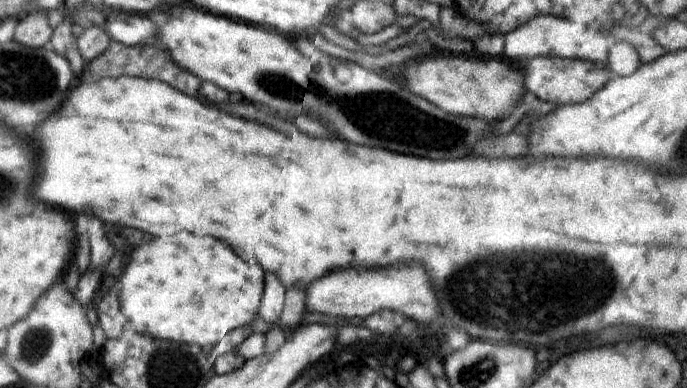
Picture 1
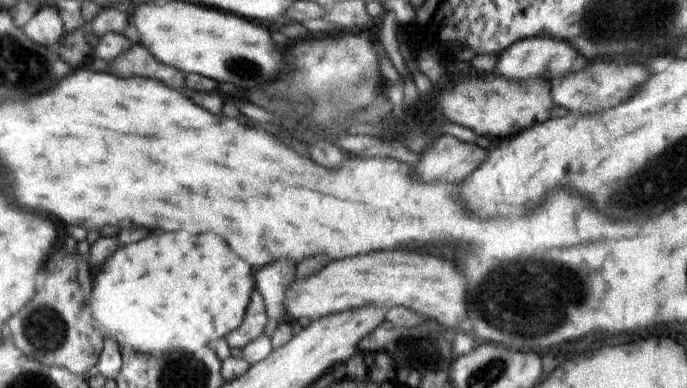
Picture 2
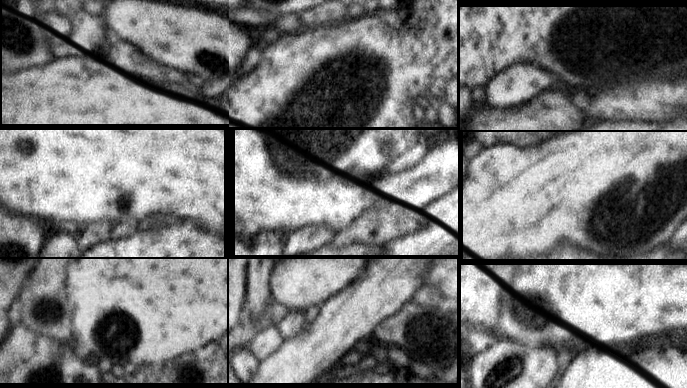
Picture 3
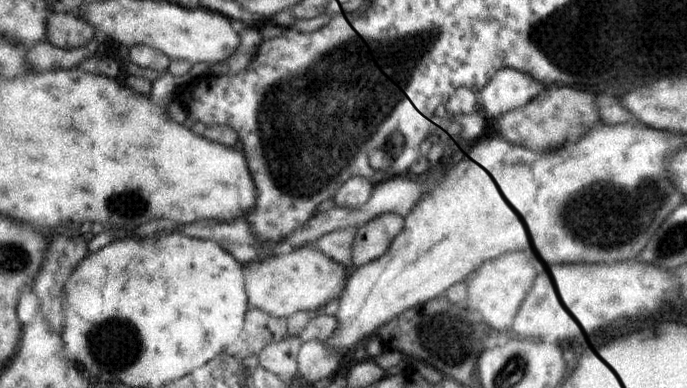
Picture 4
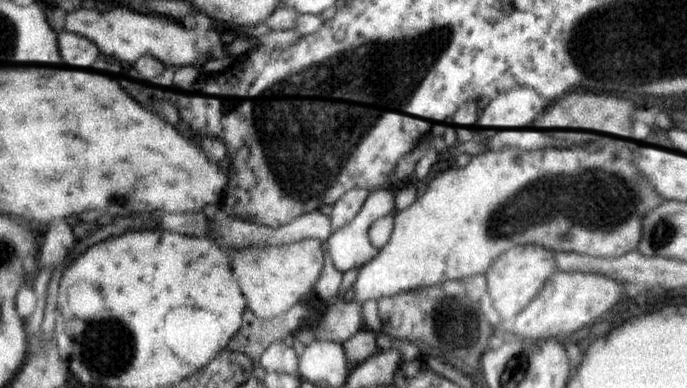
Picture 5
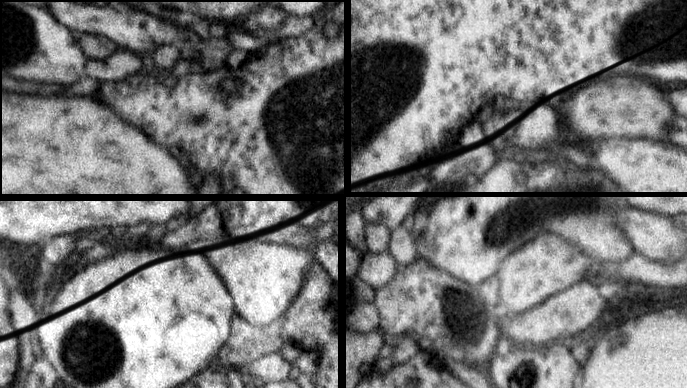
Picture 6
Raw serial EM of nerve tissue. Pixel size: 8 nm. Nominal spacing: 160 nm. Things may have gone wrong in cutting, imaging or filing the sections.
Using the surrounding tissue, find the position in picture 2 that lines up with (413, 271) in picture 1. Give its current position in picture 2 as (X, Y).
(411, 276)

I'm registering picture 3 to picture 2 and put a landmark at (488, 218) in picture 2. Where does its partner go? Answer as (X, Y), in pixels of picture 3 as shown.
(488, 229)

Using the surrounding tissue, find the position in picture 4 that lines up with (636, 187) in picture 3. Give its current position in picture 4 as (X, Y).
(630, 181)

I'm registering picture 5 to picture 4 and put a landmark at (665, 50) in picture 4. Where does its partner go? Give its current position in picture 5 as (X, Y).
(669, 54)

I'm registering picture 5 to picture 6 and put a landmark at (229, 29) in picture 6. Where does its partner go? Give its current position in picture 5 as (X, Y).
(222, 31)

